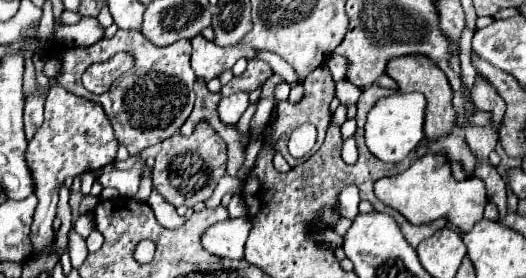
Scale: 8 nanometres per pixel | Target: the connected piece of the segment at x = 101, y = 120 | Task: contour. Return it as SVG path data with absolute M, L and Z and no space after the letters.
M54 84L46 96L44 124L40 126L36 136L28 142L28 164L32 168L32 176L36 182L36 198L40 198L30 230L30 242L34 248L32 258L46 256L54 242L52 220L56 216L58 190L62 182L70 176L78 176L82 172L94 172L114 162L116 152L118 152L118 140L102 106L86 98L74 96L66 92L62 86Z

